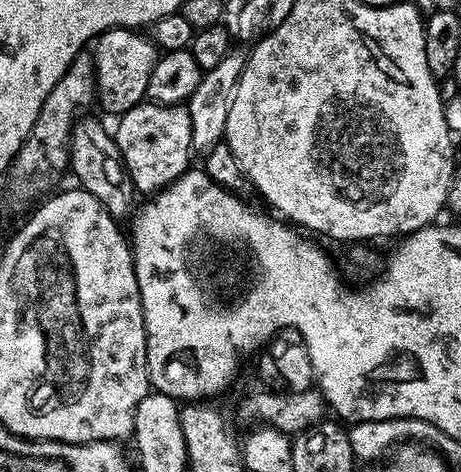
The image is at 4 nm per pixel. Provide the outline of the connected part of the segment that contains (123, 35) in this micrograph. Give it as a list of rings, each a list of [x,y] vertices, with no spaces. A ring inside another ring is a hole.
[[[107,29],[93,42],[95,96],[107,113],[122,115],[146,98],[149,75],[160,59],[161,50],[146,32],[134,29]]]

